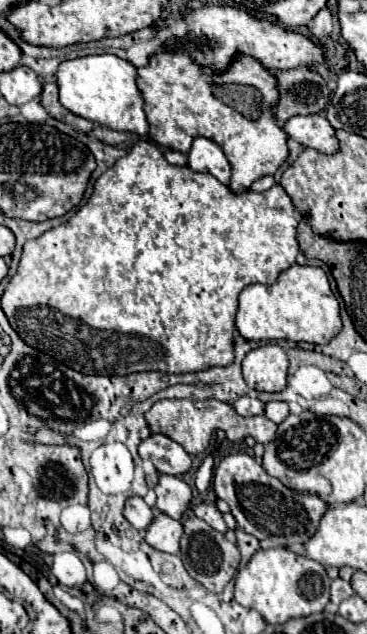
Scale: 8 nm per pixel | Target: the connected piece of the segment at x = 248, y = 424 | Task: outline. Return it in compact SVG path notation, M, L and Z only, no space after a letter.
M159 400L151 406L151 410L145 414L145 420L151 428L151 432L159 432L169 436L171 440L179 442L189 454L199 454L209 446L211 440L211 432L215 432L217 428L225 430L227 438L231 442L239 442L245 436L253 436L255 442L267 444L273 440L275 432L277 432L277 424L267 420L267 416L239 416L235 412L235 408L231 408L229 402L221 402L221 400Z

